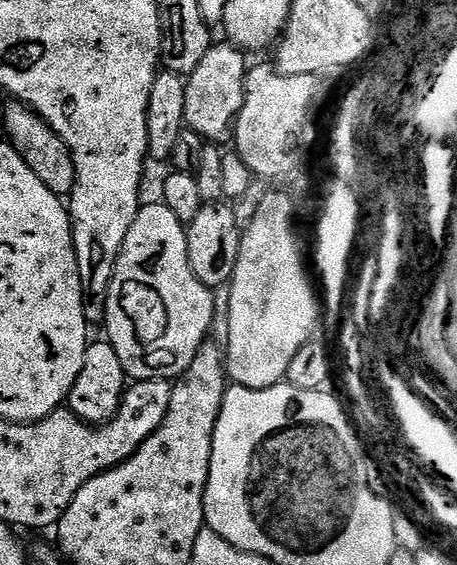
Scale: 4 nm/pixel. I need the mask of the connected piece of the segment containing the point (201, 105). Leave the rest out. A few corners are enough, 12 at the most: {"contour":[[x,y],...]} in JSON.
{"contour":[[210,46],[187,75],[185,125],[209,144],[234,137],[246,55]]}

